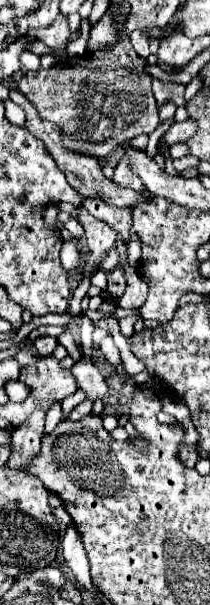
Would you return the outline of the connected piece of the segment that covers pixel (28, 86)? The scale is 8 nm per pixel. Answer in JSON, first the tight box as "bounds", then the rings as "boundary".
{"bounds":[19,40,159,158],"boundary":[[[125,40],[121,46],[113,46],[95,54],[71,56],[59,60],[51,70],[27,72],[19,82],[19,92],[33,102],[39,116],[51,120],[61,130],[61,144],[79,154],[89,154],[103,158],[111,154],[117,146],[129,142],[139,134],[151,134],[159,126],[159,106],[151,90],[151,74],[145,70],[149,62],[133,50],[131,42]]]}

